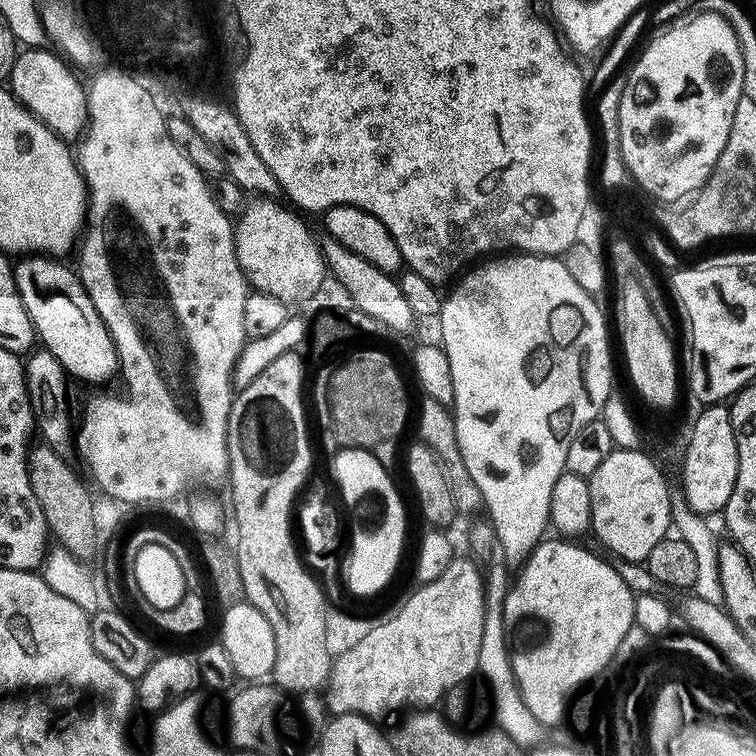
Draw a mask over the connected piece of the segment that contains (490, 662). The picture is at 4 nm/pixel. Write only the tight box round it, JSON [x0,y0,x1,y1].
[479,559,545,746]

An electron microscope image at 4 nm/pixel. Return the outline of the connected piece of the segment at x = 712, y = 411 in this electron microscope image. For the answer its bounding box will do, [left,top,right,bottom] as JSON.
[682,403,738,517]

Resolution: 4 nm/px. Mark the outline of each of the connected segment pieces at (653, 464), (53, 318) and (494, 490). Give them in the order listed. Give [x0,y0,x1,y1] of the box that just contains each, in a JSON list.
[[587,448,672,563],[14,254,120,384],[438,254,613,566]]

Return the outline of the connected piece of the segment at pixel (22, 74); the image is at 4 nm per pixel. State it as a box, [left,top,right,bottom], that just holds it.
[7,48,88,142]

